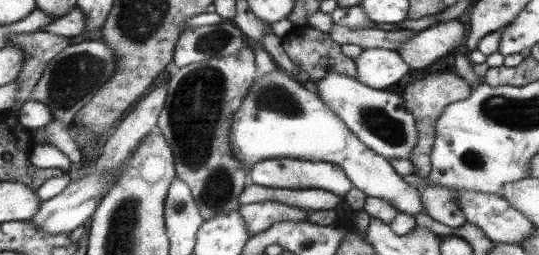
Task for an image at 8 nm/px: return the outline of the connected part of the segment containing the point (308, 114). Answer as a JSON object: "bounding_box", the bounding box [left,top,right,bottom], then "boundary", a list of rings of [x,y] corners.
{"bounding_box":[229,68,424,217],"boundary":[[[278,68],[273,69],[270,73],[258,75],[255,83],[251,85],[243,104],[232,114],[229,140],[233,145],[235,158],[243,163],[243,169],[247,175],[252,164],[274,158],[333,163],[343,169],[351,180],[351,186],[362,191],[364,195],[381,200],[389,199],[396,211],[412,217],[417,213],[424,214],[419,198],[420,191],[406,184],[402,180],[402,176],[395,172],[395,168],[387,158],[380,157],[379,154],[368,149],[316,93],[304,89],[304,86],[294,77],[288,76]]]}

